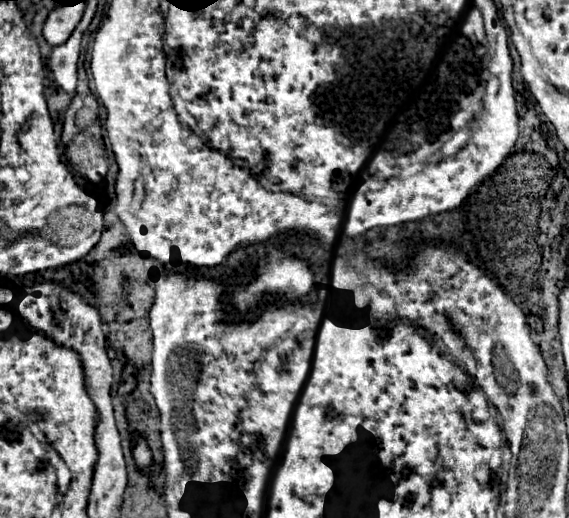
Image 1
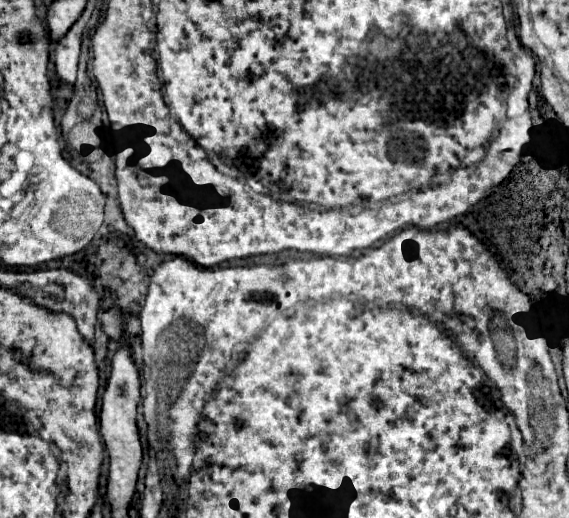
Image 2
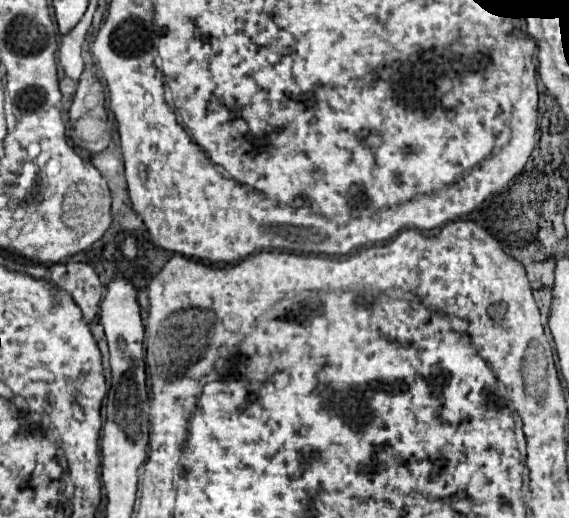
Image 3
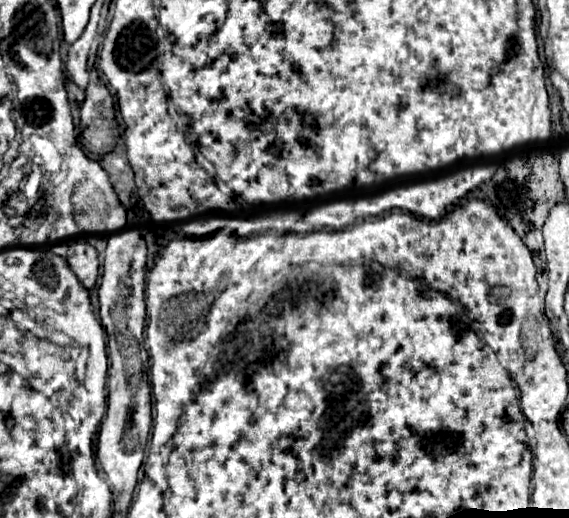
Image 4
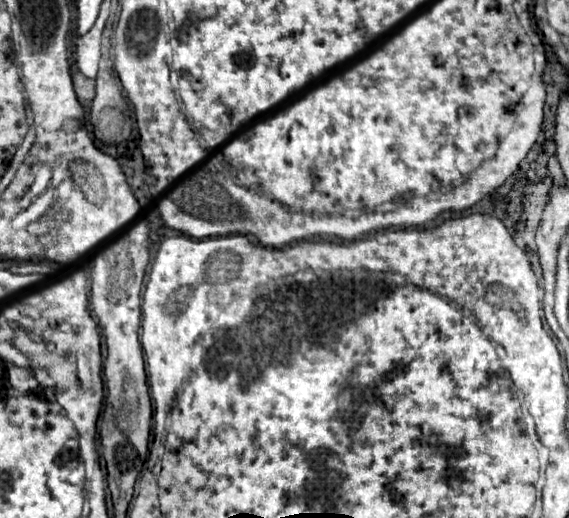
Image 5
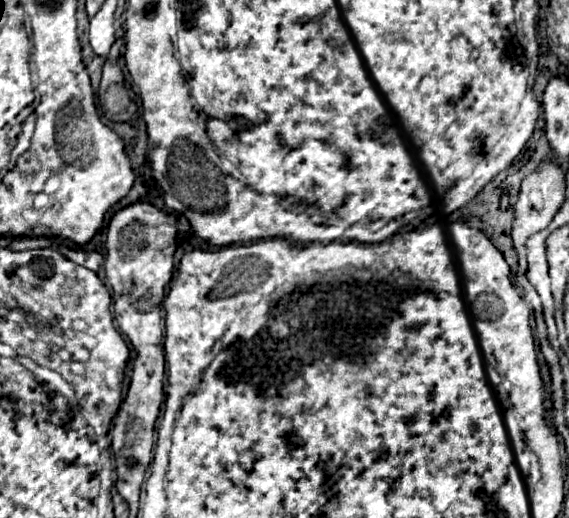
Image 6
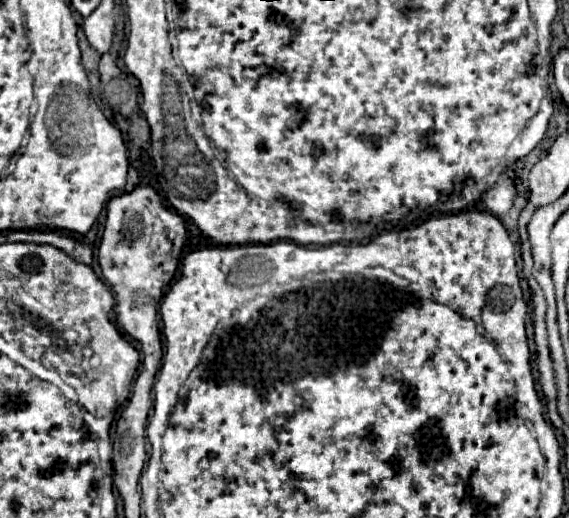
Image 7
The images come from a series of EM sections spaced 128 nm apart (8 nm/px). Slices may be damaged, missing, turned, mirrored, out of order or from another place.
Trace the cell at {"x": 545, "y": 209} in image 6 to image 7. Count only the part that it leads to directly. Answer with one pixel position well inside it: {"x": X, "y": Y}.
{"x": 550, "y": 178}

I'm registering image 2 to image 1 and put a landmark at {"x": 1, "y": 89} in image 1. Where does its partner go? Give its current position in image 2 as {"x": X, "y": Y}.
{"x": 0, "y": 88}

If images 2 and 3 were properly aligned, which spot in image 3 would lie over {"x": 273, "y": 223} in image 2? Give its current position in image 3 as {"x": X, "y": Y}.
{"x": 273, "y": 223}

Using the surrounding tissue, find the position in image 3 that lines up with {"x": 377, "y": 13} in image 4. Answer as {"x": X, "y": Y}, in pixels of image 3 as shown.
{"x": 375, "y": 2}

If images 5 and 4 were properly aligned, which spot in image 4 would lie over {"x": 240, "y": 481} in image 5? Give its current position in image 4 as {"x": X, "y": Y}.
{"x": 240, "y": 476}

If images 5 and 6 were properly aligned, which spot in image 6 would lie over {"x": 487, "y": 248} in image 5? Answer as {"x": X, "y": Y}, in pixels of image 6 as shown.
{"x": 473, "y": 262}

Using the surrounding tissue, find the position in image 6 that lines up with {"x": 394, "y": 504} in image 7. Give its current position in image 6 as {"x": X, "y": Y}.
{"x": 404, "y": 501}

